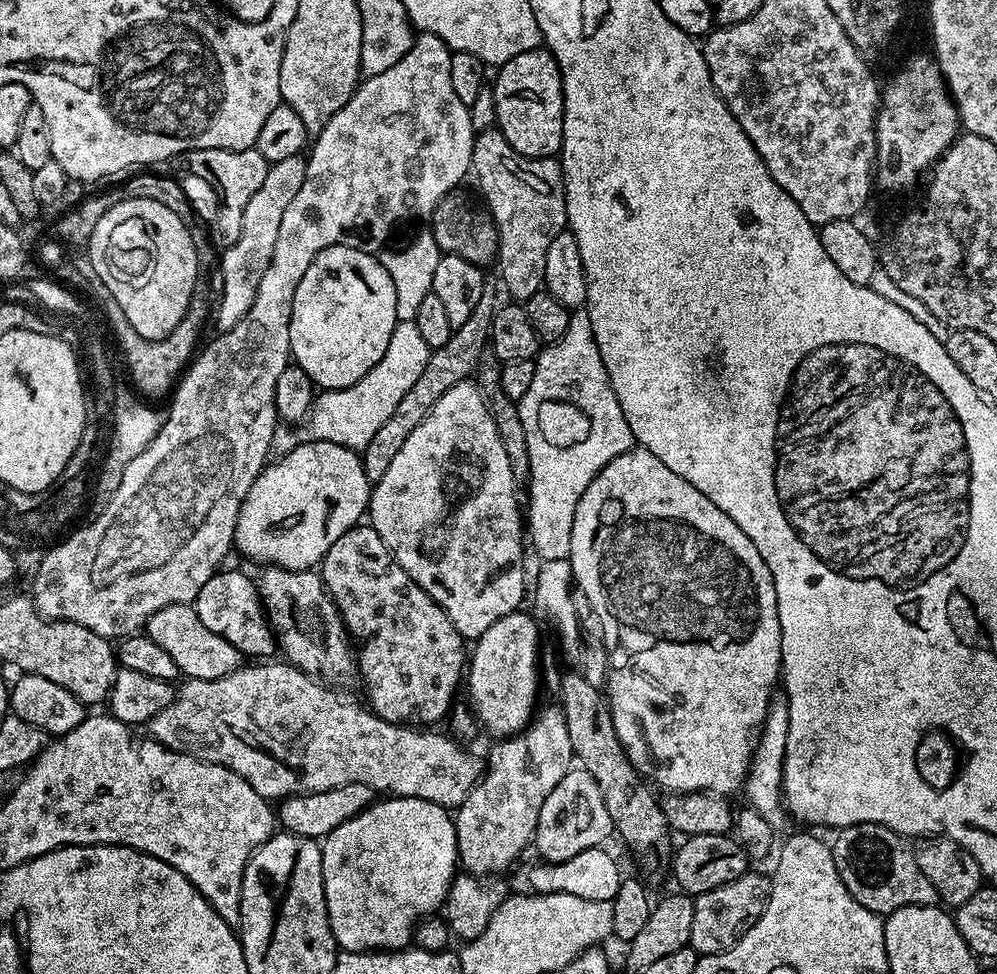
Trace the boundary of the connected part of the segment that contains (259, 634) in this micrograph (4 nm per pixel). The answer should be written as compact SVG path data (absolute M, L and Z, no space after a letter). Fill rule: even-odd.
M224 571L215 572L210 582L198 590L194 601L198 618L202 618L202 623L214 630L214 634L222 634L222 638L226 638L226 642L230 642L230 646L237 648L245 657L268 658L264 656L277 651L276 633L268 623L257 581L253 577L251 580L244 572Z

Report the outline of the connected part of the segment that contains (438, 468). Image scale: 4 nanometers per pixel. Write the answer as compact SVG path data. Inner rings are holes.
M471 379L458 382L458 386L450 386L450 390L446 390L446 394L442 394L442 398L434 402L434 410L430 410L428 417L414 428L410 437L406 438L398 450L397 457L390 462L386 474L369 493L367 511L369 524L378 531L379 537L386 543L395 560L404 567L406 574L410 574L410 578L414 578L414 582L418 582L418 586L422 586L422 590L426 590L426 594L430 594L430 598L434 598L434 602L438 602L438 606L446 610L450 622L454 622L454 630L458 630L458 634L463 636L465 641L475 642L479 636L486 634L486 630L490 630L490 626L494 626L494 622L506 618L506 614L517 611L523 605L520 603L524 600L526 544L522 539L522 508L521 505L520 508L516 505L516 495L518 489L512 477L510 461L506 458L506 450L502 450L502 441L498 438L494 418L490 418L490 410L486 410L486 402L480 393L480 387Z

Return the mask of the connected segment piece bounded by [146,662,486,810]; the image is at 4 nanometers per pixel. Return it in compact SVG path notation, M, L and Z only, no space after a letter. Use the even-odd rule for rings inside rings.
M252 662L249 668L248 665L242 666L234 674L226 674L226 678L185 679L176 688L176 697L170 706L148 721L147 735L170 750L185 752L199 760L226 766L226 770L234 770L234 774L246 778L246 782L250 782L264 800L266 792L277 792L281 798L287 798L290 790L296 790L296 796L302 796L304 793L346 786L347 783L365 783L376 794L422 798L455 810L484 775L485 761L467 752L464 749L467 747L461 746L455 739L436 732L440 730L417 730L412 726L386 722L367 707L359 708L343 700L339 691L321 684L319 680L312 680L294 665L279 663Z

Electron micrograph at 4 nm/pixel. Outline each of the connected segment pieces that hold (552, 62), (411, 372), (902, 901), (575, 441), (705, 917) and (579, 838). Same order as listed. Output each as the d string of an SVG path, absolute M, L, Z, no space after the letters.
M541 46L522 54L514 54L514 58L503 61L499 68L496 81L490 84L496 107L495 127L500 129L506 142L518 150L518 154L530 158L555 157L564 145L564 79L560 77L560 67L554 54Z
M397 321L395 330L390 336L390 343L377 366L368 371L354 386L330 388L321 391L313 399L312 408L307 416L297 424L277 423L274 438L266 450L266 464L280 462L299 444L313 444L316 440L334 442L357 450L364 449L374 438L374 434L394 414L394 409L402 397L414 386L419 375L426 368L431 356L431 349L423 341L415 321Z
M855 824L839 829L831 841L834 866L846 890L866 910L884 918L902 906L933 906L938 897L930 878L918 870L913 845L901 833L881 824Z
M573 311L564 337L541 347L535 361L534 382L530 382L530 390L526 390L518 402L522 427L526 429L526 450L530 450L526 536L531 551L533 548L540 560L566 560L570 554L570 530L574 530L574 510L578 506L578 498L586 494L586 486L594 482L602 466L618 458L618 454L629 452L634 447L634 441L626 414L622 414L622 406L618 406L618 398L610 386L602 354L598 354L594 326L590 326L587 311Z
M755 870L743 872L734 882L726 886L718 886L718 890L710 890L694 899L694 922L690 925L689 945L696 955L713 956L733 948L750 926L762 918L762 910L766 910L766 902L772 889L771 879Z
M576 766L565 774L554 790L550 790L546 802L542 802L534 848L540 851L541 861L557 864L574 858L574 854L582 854L582 850L601 847L605 843L604 839L608 835L611 837L613 832L612 819L610 814L606 814L606 802L602 802L598 782L590 778L585 768Z

